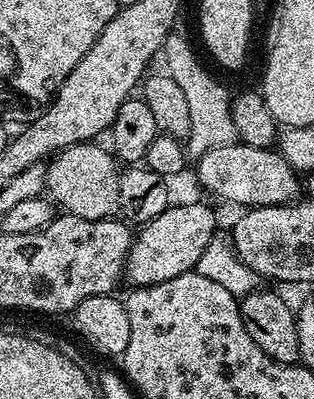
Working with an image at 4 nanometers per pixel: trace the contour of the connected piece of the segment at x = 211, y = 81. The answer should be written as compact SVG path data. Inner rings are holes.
M179 32L168 34L162 47L163 58L166 73L186 93L186 104L190 107L190 136L186 139L189 157L199 160L214 147L233 145L237 137L232 118L231 92L204 66L197 52Z

